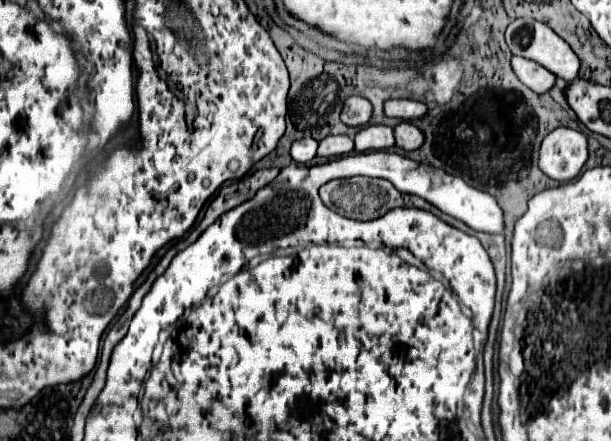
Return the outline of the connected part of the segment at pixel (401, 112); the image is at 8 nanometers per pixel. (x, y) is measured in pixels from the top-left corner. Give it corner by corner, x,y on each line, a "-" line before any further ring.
387,100
385,114
391,118
399,118
403,122
411,122
423,118
427,114
427,106
415,100

